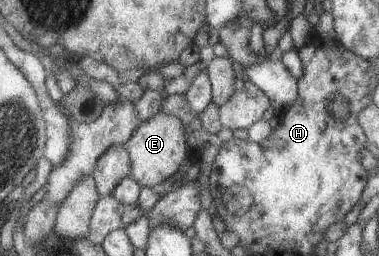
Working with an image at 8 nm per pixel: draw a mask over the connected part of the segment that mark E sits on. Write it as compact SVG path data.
M164 110L140 123L126 145L131 158L131 177L136 179L141 187L150 188L162 184L179 170L189 154L188 136L182 120L166 114Z

